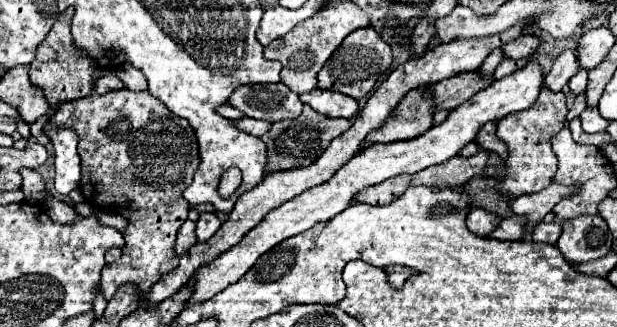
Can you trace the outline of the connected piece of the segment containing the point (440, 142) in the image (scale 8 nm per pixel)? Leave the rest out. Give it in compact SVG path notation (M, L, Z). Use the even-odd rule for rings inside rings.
M532 59L526 67L522 67L520 71L512 73L510 77L498 79L494 81L488 89L478 91L476 95L472 95L468 101L464 101L460 107L452 109L448 119L440 125L434 125L432 129L428 129L424 135L408 139L408 141L394 141L394 143L376 143L370 145L368 149L360 151L356 157L352 157L346 165L342 165L334 177L326 183L314 185L306 191L302 191L300 195L296 195L294 199L286 201L284 205L272 209L252 231L248 231L244 235L244 239L230 247L228 251L224 251L222 255L218 255L212 263L202 265L192 279L186 283L186 287L192 287L192 295L190 299L184 303L184 307L192 307L196 303L208 301L212 299L218 291L226 289L228 285L236 283L244 273L248 273L252 269L252 265L258 261L260 255L264 255L266 251L270 251L272 247L276 247L280 241L294 237L310 227L314 227L320 221L330 221L334 215L342 213L352 201L356 201L356 195L372 185L378 185L390 177L396 177L400 173L418 173L426 167L432 165L440 165L444 161L448 161L450 157L458 155L460 149L464 145L468 145L476 133L486 125L486 123L496 123L502 117L528 109L534 105L534 101L538 99L538 93L542 89L542 69L540 65Z

